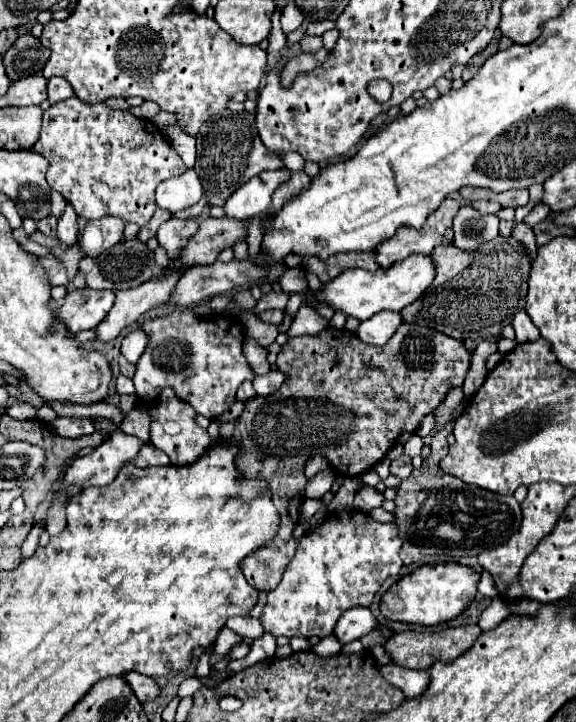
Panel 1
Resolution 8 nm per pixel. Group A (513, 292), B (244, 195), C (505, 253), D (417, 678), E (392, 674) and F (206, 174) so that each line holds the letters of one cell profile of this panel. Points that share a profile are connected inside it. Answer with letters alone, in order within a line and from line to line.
A C
B
D E
F

